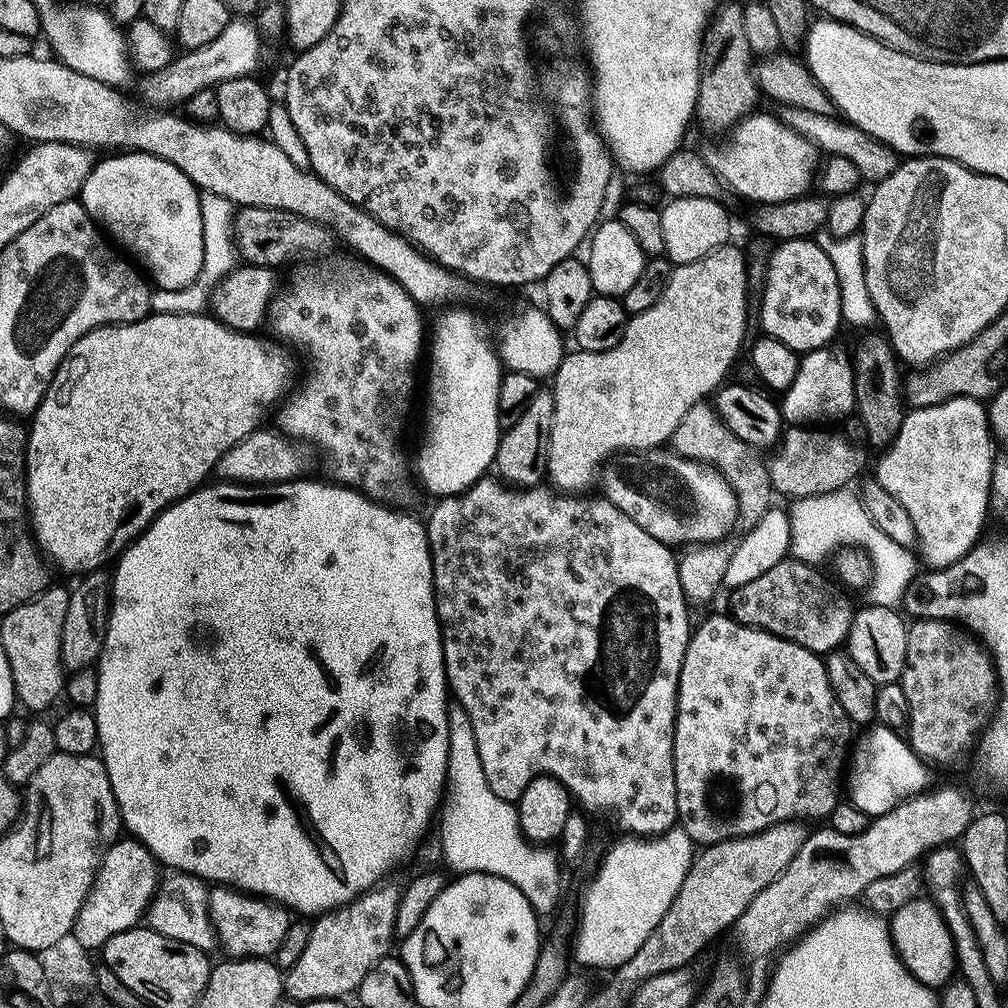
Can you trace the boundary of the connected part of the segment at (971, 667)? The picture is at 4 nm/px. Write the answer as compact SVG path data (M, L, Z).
M913 619L908 624L906 662L898 682L906 694L908 707L906 739L925 764L956 764L971 748L973 751L994 715L998 699L996 665L988 649L977 637L950 620Z

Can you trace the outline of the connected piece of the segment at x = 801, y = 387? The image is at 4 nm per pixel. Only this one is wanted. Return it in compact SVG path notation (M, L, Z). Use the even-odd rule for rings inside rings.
M836 347L819 348L800 356L798 374L778 404L785 421L792 420L788 422L796 426L812 426L815 420L839 421L855 409L855 378L844 378L844 364L850 356Z

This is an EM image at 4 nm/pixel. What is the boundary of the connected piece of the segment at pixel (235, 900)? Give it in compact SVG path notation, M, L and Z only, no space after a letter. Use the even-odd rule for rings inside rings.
M227 886L209 887L208 913L219 947L224 947L223 955L238 960L275 957L275 952L283 946L284 939L288 936L288 927L292 924L291 918L293 919L284 905Z

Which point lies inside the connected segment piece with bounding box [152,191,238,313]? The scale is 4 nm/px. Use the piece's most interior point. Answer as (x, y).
(220, 256)

